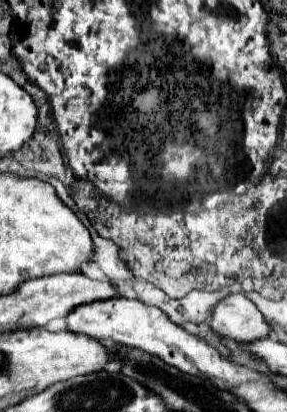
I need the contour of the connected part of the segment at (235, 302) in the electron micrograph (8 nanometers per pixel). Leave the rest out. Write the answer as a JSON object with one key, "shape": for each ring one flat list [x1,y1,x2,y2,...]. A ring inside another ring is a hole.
{"shape":[[241,293,223,297,213,307,209,325,215,333,227,335,229,339,237,343,249,343,253,339,263,339,271,331,261,311]]}

